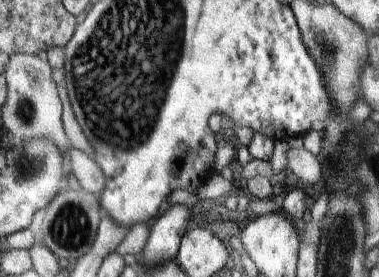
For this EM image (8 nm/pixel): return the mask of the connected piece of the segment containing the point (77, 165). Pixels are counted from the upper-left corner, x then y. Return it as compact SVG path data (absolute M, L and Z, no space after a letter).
M73 146L68 154L71 162L70 170L78 179L81 188L97 197L104 190L105 176L96 161Z

